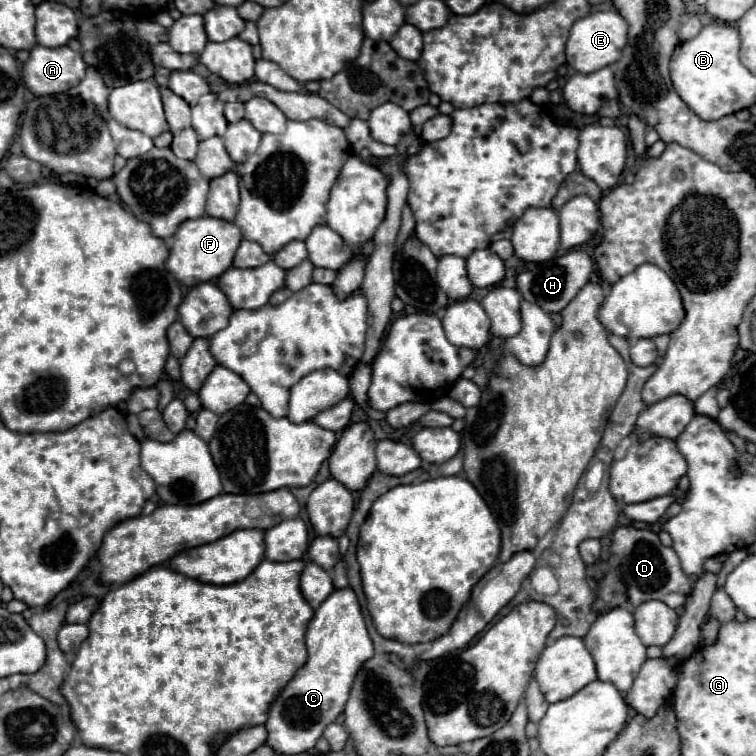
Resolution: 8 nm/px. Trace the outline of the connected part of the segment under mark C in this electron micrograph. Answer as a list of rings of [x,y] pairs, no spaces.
[[[350,587],[334,591],[316,609],[306,631],[306,647],[308,661],[296,671],[296,675],[272,703],[268,721],[264,723],[268,731],[266,745],[282,755],[296,755],[314,747],[324,727],[344,711],[356,669],[360,669],[360,665],[374,653],[364,617],[360,613],[358,597]]]

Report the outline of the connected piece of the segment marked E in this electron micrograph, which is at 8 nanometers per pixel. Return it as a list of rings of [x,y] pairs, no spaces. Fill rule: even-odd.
[[[618,11],[590,13],[578,19],[570,29],[570,37],[566,43],[566,63],[580,73],[592,73],[592,69],[602,69],[604,65],[616,63],[626,45],[626,33],[628,23],[622,19]]]

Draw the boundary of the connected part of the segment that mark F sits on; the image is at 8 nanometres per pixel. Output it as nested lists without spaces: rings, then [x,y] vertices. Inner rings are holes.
[[[198,217],[198,219],[188,219],[180,225],[176,235],[172,237],[172,247],[170,247],[170,257],[166,269],[174,273],[174,277],[186,285],[198,285],[200,281],[214,281],[218,279],[226,269],[232,267],[232,257],[242,241],[240,229],[224,219],[214,219],[214,217]]]

